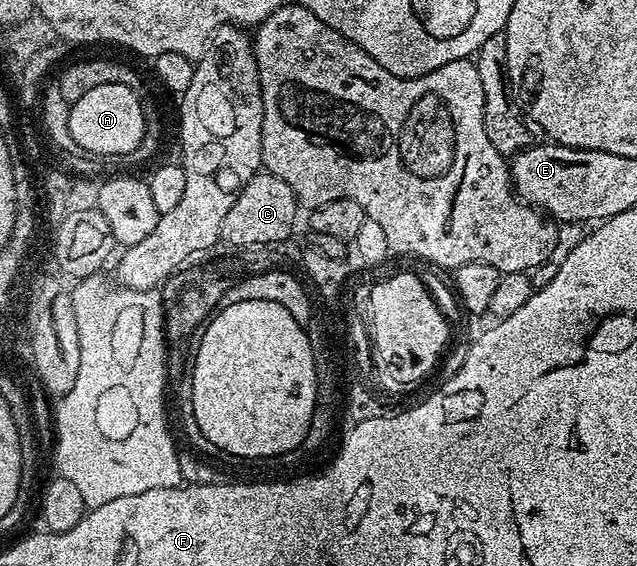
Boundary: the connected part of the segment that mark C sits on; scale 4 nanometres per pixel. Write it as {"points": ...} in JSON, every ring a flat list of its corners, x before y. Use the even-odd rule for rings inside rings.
{"points":[[267,171,255,173,236,194,230,211,226,211,226,219,220,228,221,238,225,242,228,240,232,247,275,246,275,241,282,240,291,231,296,209,296,197,282,179]]}

